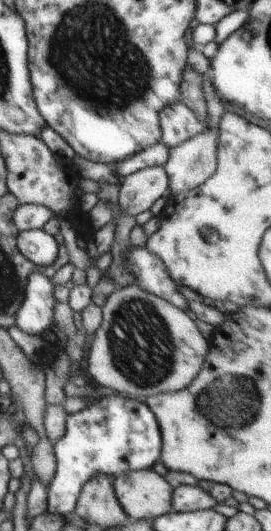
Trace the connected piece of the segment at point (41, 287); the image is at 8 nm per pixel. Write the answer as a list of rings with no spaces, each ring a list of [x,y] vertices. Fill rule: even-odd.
[[[40,270],[30,272],[22,305],[16,312],[16,326],[25,334],[41,336],[54,322],[54,284]]]

